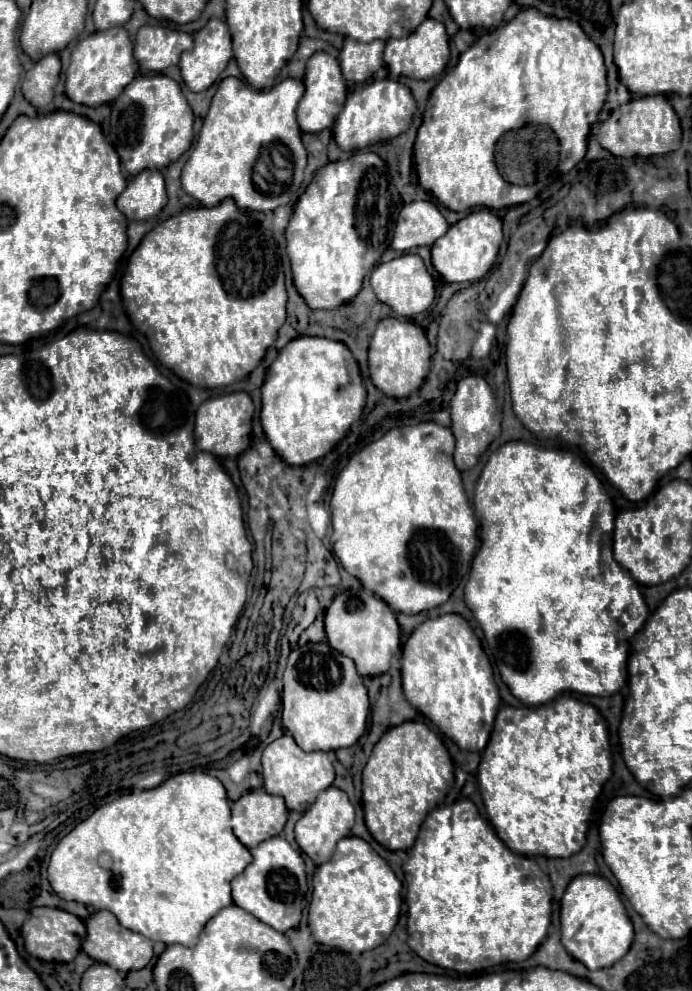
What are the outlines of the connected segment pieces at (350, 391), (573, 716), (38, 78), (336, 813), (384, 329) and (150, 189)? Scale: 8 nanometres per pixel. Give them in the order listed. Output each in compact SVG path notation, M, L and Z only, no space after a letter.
M300 336L288 342L278 358L266 370L264 386L262 386L262 428L264 434L274 448L274 452L292 466L304 466L326 456L349 432L352 424L360 420L366 404L366 388L362 377L358 374L358 362L342 342L334 342L318 336Z
M558 696L554 702L536 708L502 706L496 714L492 736L478 766L478 784L488 820L500 840L516 854L546 858L570 858L580 852L586 844L592 806L610 776L612 758L606 720L594 706L572 696Z
M58 54L44 56L24 76L24 82L22 82L24 98L36 108L48 106L52 102L54 86L58 84L58 78L60 78L60 58L58 58Z
M330 786L324 792L320 792L316 802L296 822L296 842L298 842L300 850L304 854L308 854L314 860L314 864L320 866L330 860L338 840L348 836L352 826L354 826L354 806L350 804L346 792L338 790L336 786Z
M384 318L378 322L376 332L368 350L370 378L378 390L388 396L404 398L418 390L430 370L430 344L424 330L412 320L404 318Z
M144 170L138 176L132 176L116 204L128 220L154 218L166 206L162 174L158 170Z

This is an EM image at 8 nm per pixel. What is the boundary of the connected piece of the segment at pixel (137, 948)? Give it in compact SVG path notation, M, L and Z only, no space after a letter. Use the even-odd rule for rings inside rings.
M98 910L96 914L92 914L86 920L86 928L88 928L88 936L82 942L82 950L98 962L104 962L120 972L130 972L130 970L142 970L152 958L152 940L120 926L116 916L112 916L112 912L108 910Z

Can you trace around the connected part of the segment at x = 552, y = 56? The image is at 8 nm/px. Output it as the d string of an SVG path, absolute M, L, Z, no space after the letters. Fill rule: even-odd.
M526 8L508 24L484 34L474 46L462 52L458 64L445 73L428 98L414 144L414 160L420 186L440 204L456 212L474 206L502 210L524 204L538 195L536 185L526 184L570 172L586 154L587 136L598 120L608 92L607 71L600 48L576 22L544 16L536 8Z

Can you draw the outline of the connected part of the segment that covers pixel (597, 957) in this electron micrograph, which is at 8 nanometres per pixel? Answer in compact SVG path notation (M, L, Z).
M580 874L568 884L560 908L560 932L560 942L566 952L588 970L608 968L618 962L630 950L634 938L634 928L620 894L606 878L596 874Z

